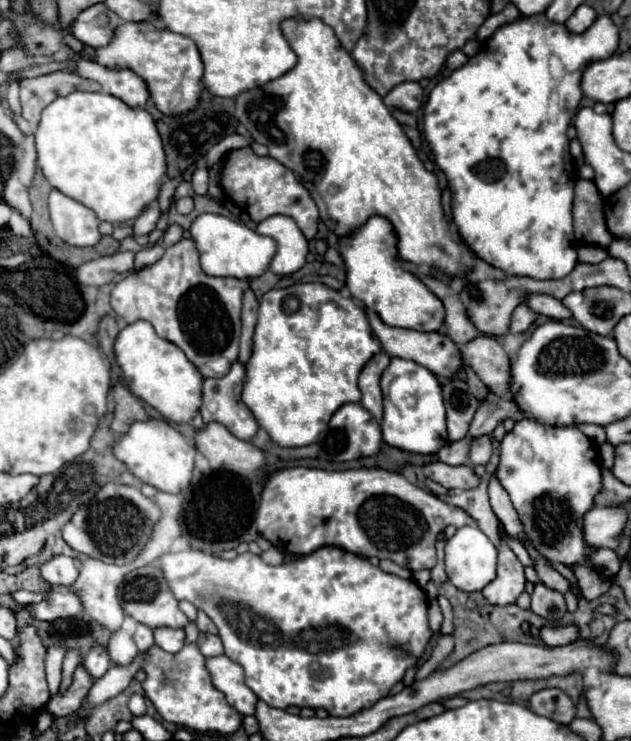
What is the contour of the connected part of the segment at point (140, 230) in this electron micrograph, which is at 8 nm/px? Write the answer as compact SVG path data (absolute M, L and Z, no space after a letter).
M153 202L147 210L143 210L143 214L135 220L133 224L133 236L143 236L143 234L149 234L151 230L155 230L155 224L159 220L159 208L153 208L157 206L157 202Z

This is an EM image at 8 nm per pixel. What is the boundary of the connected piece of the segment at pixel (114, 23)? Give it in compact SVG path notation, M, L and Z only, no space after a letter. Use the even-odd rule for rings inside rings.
M95 4L87 10L83 10L79 16L77 16L77 22L73 24L73 36L77 40L81 40L83 44L91 46L91 48L103 48L107 46L113 36L115 36L115 30L123 24L123 20L111 12L105 4ZM105 12L109 16L109 24L107 26L99 26L97 24L97 16Z

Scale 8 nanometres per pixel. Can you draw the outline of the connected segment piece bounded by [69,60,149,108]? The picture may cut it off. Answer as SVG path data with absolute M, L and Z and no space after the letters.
M81 60L79 66L69 72L75 72L83 78L91 78L91 80L99 82L103 92L121 98L131 108L143 108L149 98L149 90L147 90L145 80L139 78L131 70L109 70L97 62Z

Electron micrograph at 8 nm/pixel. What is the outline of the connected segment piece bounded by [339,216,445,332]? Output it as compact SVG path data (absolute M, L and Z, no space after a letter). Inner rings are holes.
M369 218L353 236L341 238L339 242L347 264L347 288L357 302L361 302L367 310L373 310L389 326L419 332L437 332L443 326L443 302L421 280L397 266L397 240L385 218Z

